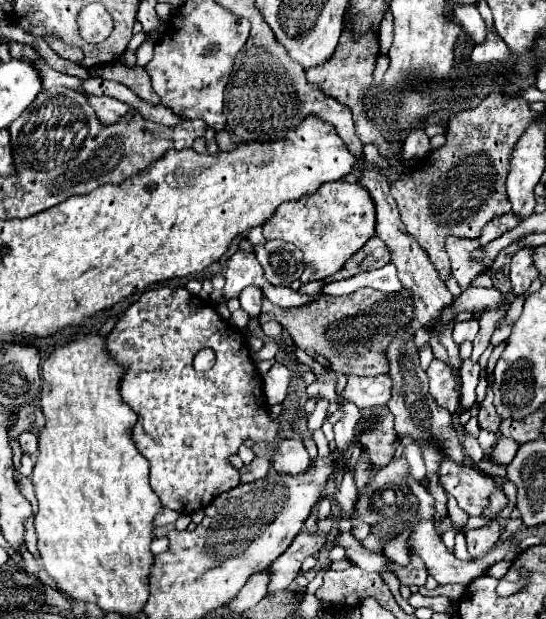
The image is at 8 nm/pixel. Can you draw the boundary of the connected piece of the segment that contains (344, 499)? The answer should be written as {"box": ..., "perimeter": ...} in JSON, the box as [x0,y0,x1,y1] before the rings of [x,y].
{"box":[335,472,357,514],"perimeter":[[[345,472],[341,488],[335,492],[335,500],[337,500],[339,510],[351,514],[351,510],[353,510],[353,506],[357,502],[357,486],[353,482],[353,472]]]}

